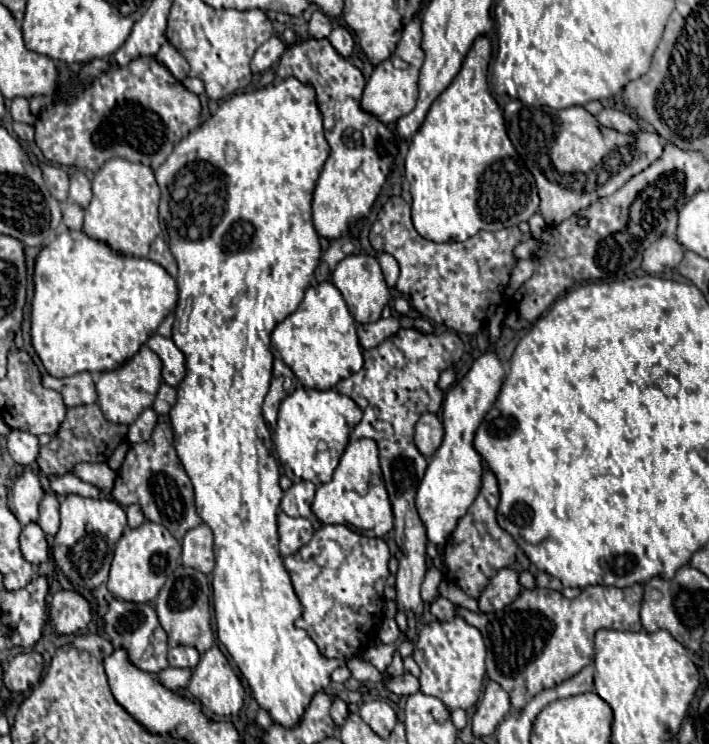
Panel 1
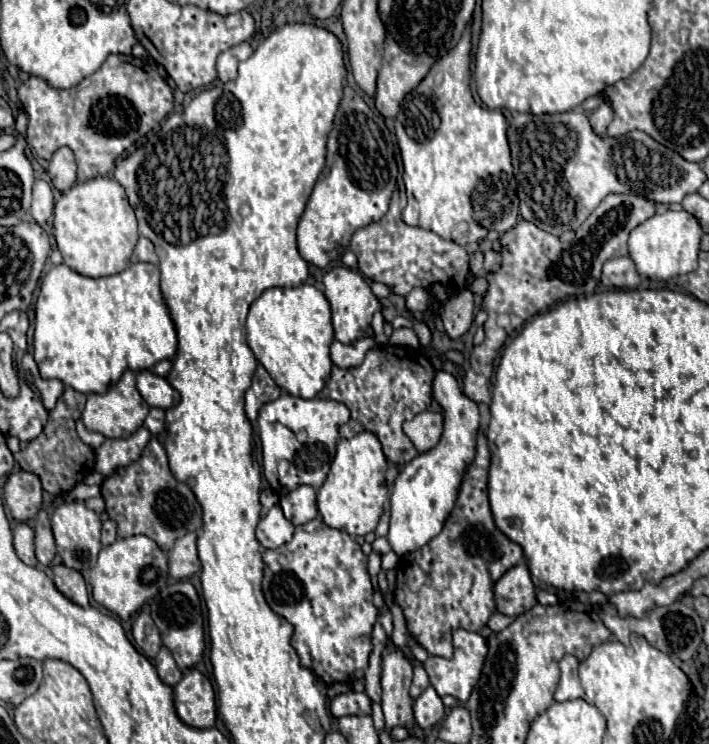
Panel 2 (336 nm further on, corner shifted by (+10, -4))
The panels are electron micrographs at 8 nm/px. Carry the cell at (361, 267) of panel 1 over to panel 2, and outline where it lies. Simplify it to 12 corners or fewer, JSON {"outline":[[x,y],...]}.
{"outline":[[331,268],[325,296],[335,338],[367,334],[381,308],[359,270]]}

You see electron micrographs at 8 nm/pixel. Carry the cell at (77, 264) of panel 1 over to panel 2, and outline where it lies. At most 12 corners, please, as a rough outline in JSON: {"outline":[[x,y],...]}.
{"outline":[[159,266],[43,276],[33,348],[83,394],[173,360]]}

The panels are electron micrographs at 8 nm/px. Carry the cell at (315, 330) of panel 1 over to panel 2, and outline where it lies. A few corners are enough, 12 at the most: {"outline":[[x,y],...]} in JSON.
{"outline":[[269,288],[247,344],[279,388],[315,398],[333,368],[325,294]]}

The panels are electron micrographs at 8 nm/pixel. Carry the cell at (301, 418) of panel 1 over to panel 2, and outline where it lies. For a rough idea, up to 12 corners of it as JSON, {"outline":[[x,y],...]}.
{"outline":[[281,394],[259,412],[277,494],[319,488],[345,404]]}

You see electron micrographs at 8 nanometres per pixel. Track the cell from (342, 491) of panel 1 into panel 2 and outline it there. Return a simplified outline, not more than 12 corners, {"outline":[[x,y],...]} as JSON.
{"outline":[[377,436],[337,444],[317,490],[321,520],[351,536],[377,528],[387,458]]}

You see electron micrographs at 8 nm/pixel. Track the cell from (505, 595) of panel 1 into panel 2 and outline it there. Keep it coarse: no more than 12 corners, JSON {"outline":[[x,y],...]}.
{"outline":[[525,564],[495,584],[497,612],[519,616],[535,604]]}

